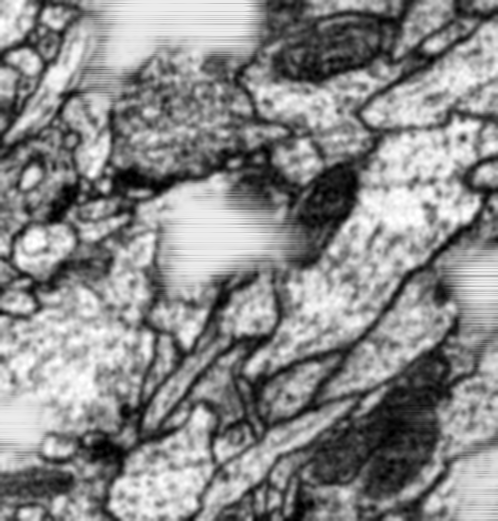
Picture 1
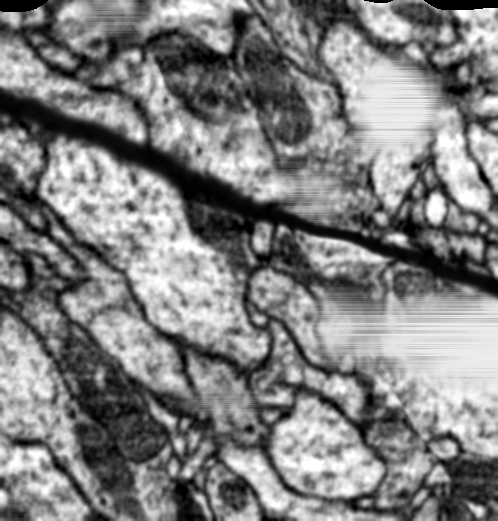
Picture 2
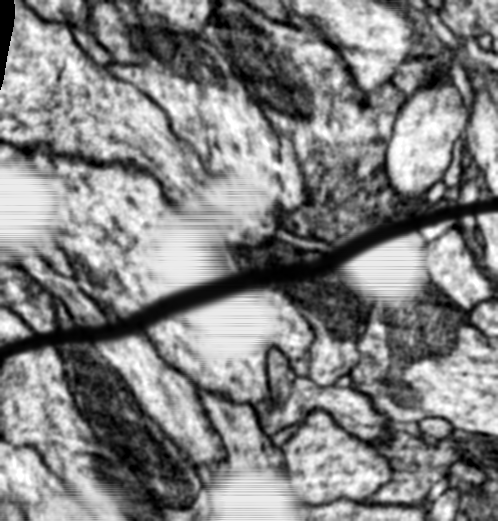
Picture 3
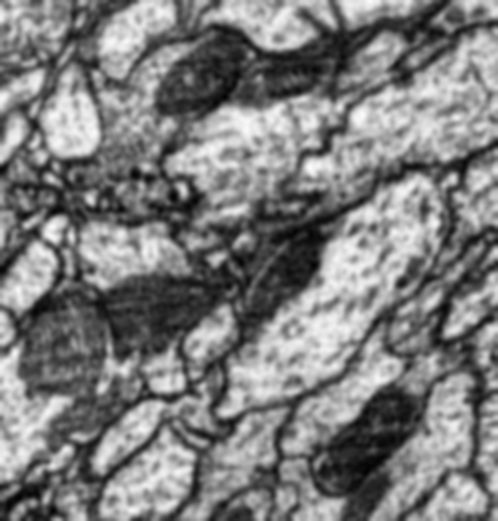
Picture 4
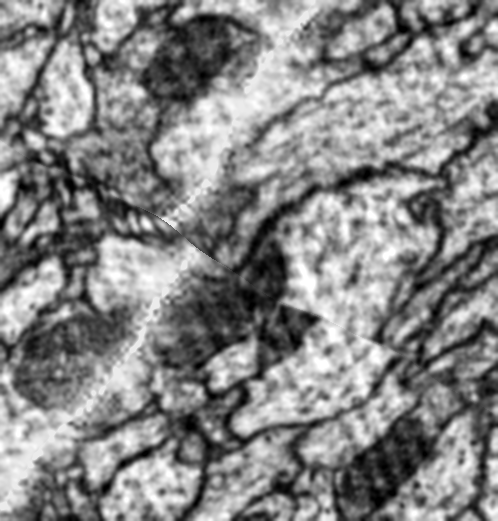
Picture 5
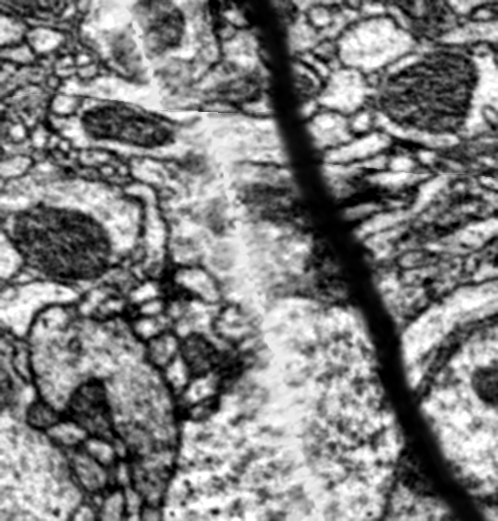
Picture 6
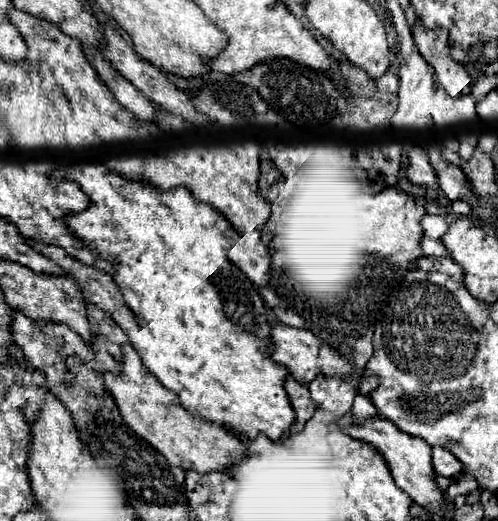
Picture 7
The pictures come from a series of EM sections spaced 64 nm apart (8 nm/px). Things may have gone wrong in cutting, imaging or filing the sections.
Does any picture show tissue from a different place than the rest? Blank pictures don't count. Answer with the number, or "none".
6

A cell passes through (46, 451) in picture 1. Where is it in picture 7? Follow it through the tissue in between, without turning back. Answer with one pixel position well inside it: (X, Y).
(443, 464)

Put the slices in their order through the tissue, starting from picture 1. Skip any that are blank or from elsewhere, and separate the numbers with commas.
1, 2, 3, 4, 5, 7

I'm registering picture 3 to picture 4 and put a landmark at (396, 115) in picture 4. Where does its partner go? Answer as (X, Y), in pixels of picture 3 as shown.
(122, 117)

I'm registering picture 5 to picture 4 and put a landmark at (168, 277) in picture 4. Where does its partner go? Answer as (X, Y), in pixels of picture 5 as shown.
(210, 276)

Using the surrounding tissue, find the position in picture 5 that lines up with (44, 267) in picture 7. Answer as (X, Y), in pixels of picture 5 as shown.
(460, 290)

